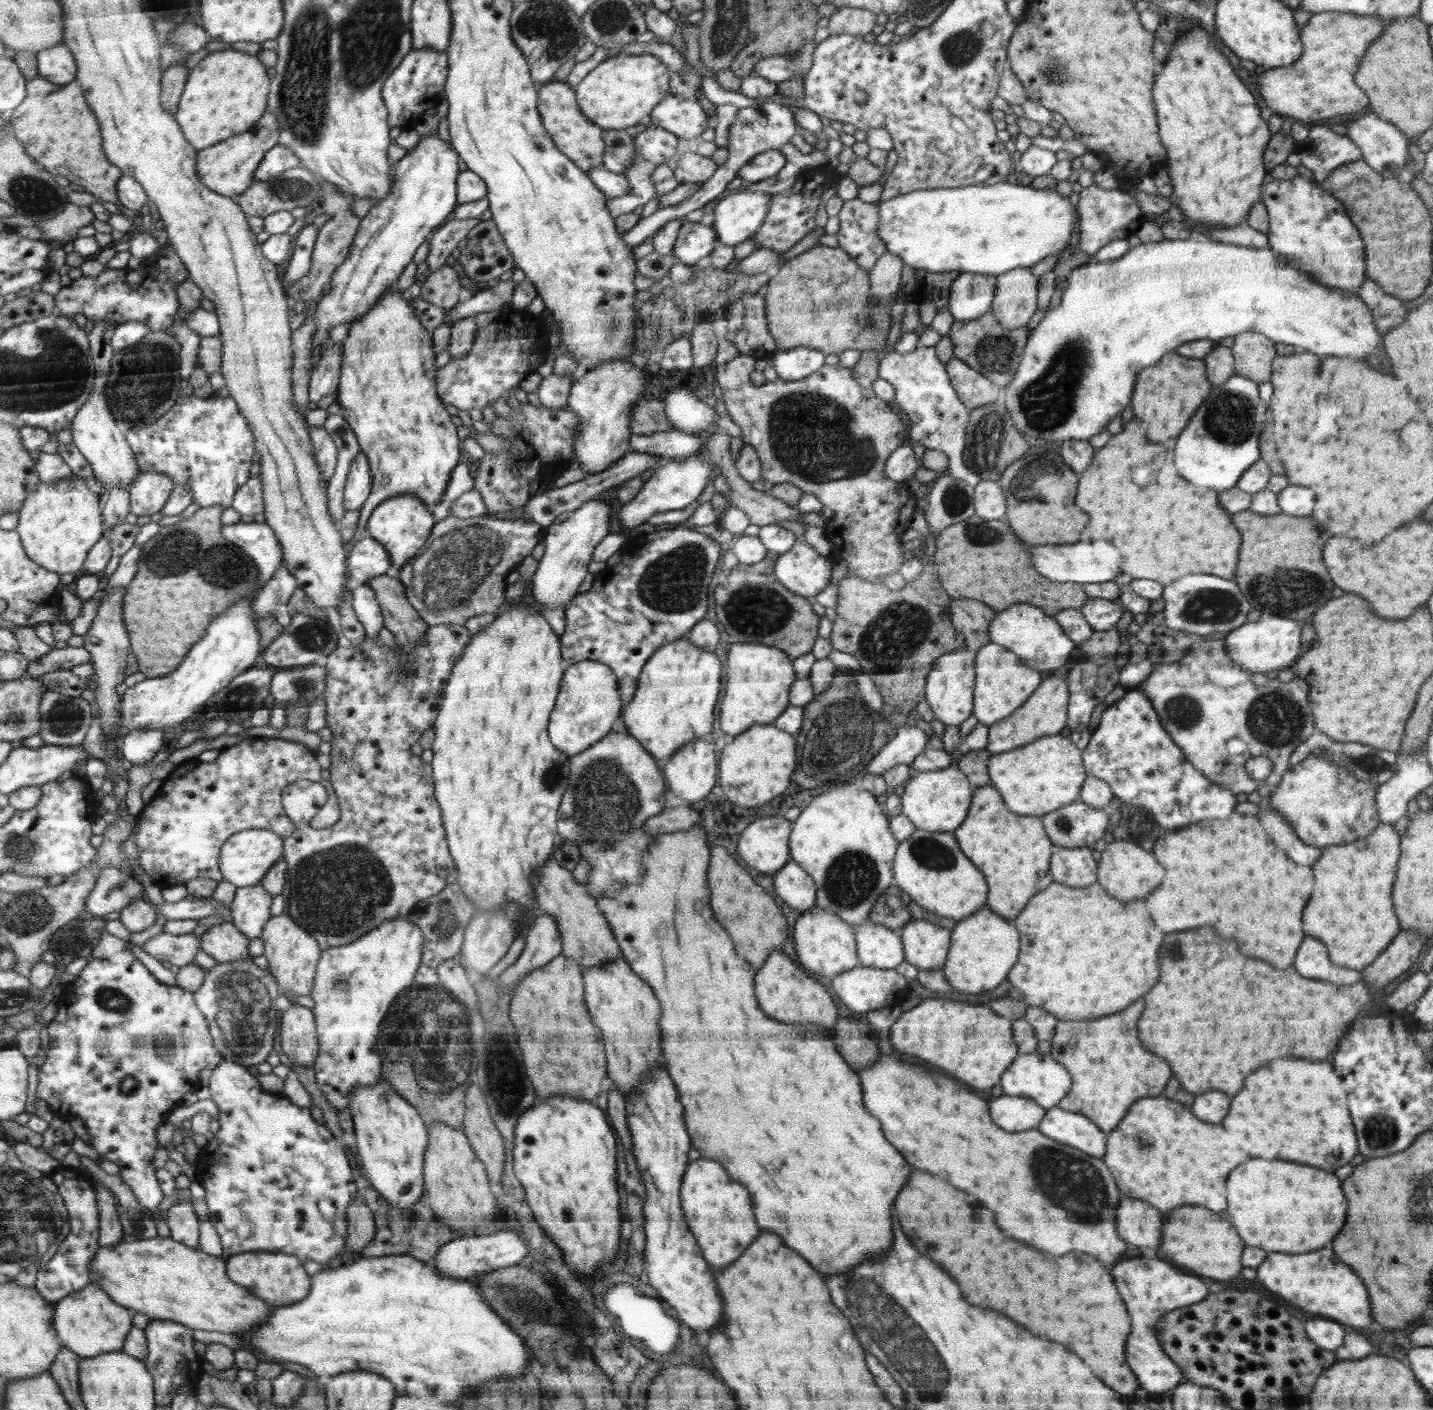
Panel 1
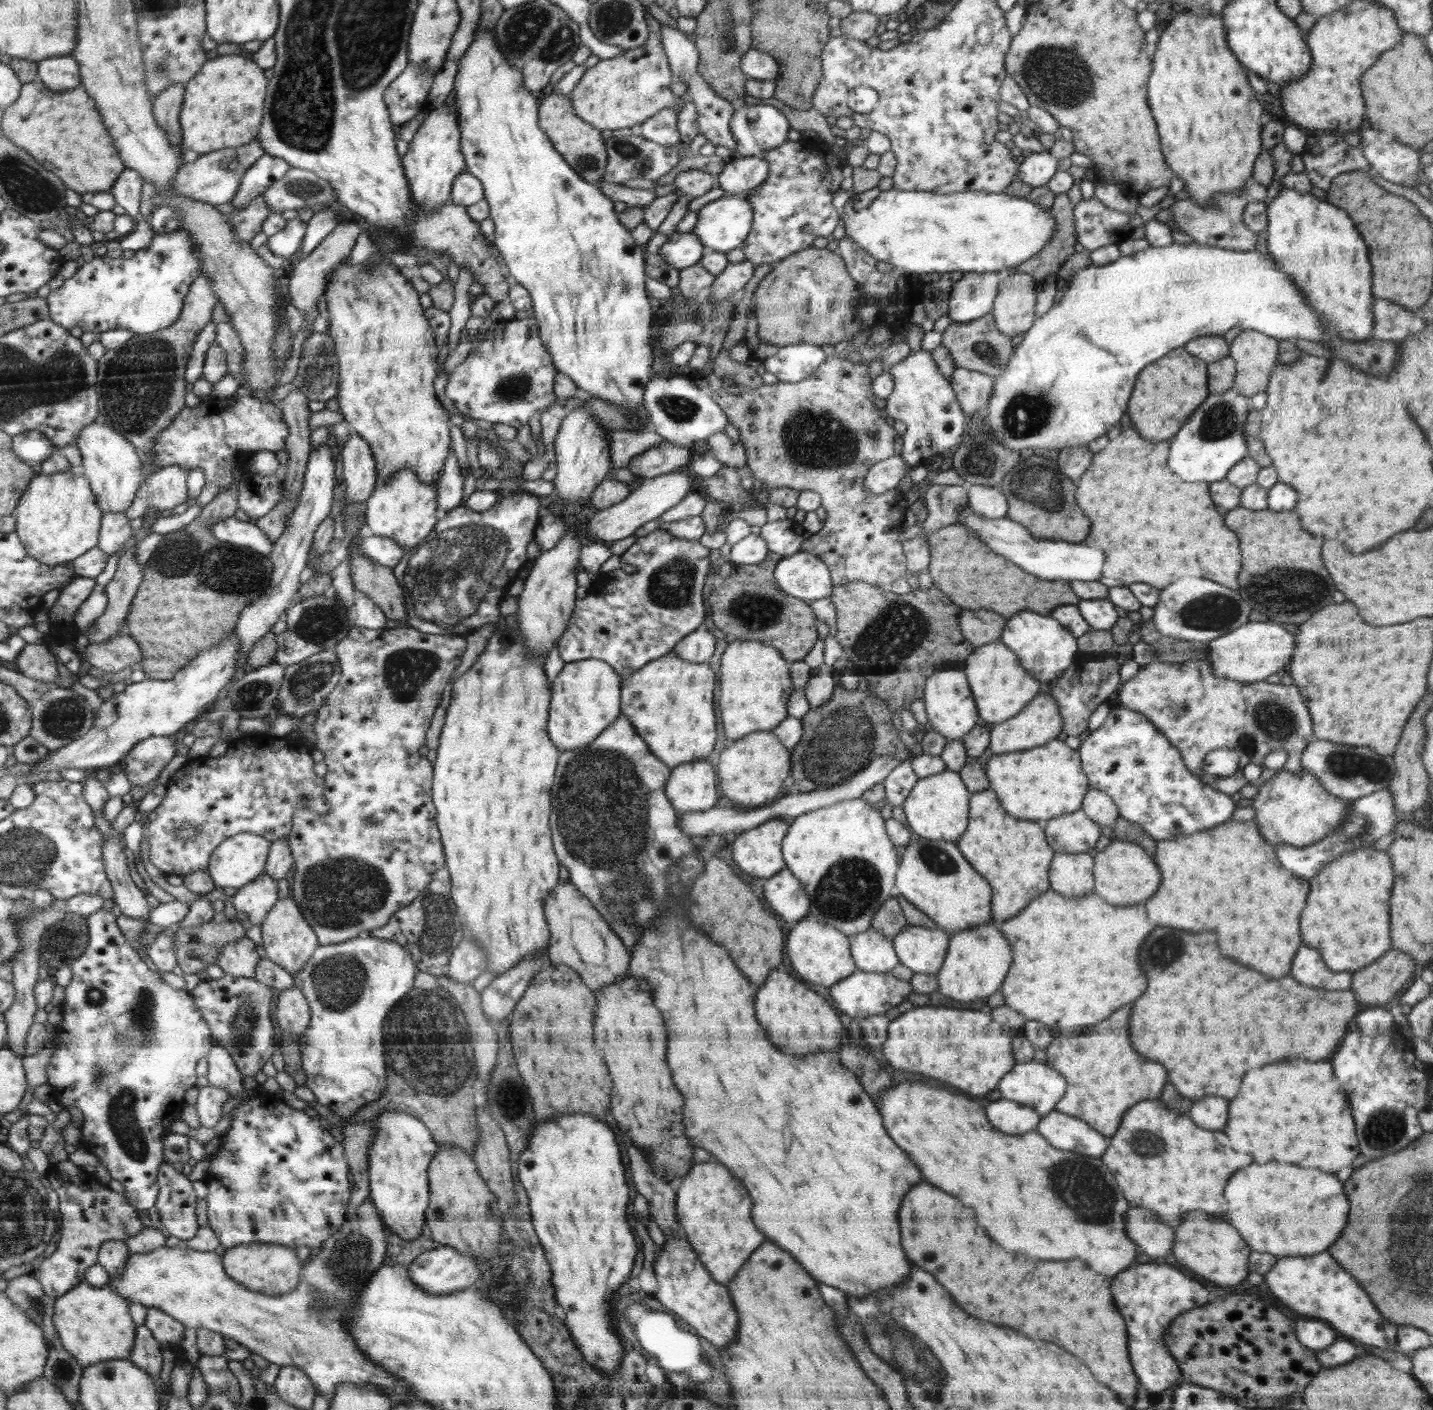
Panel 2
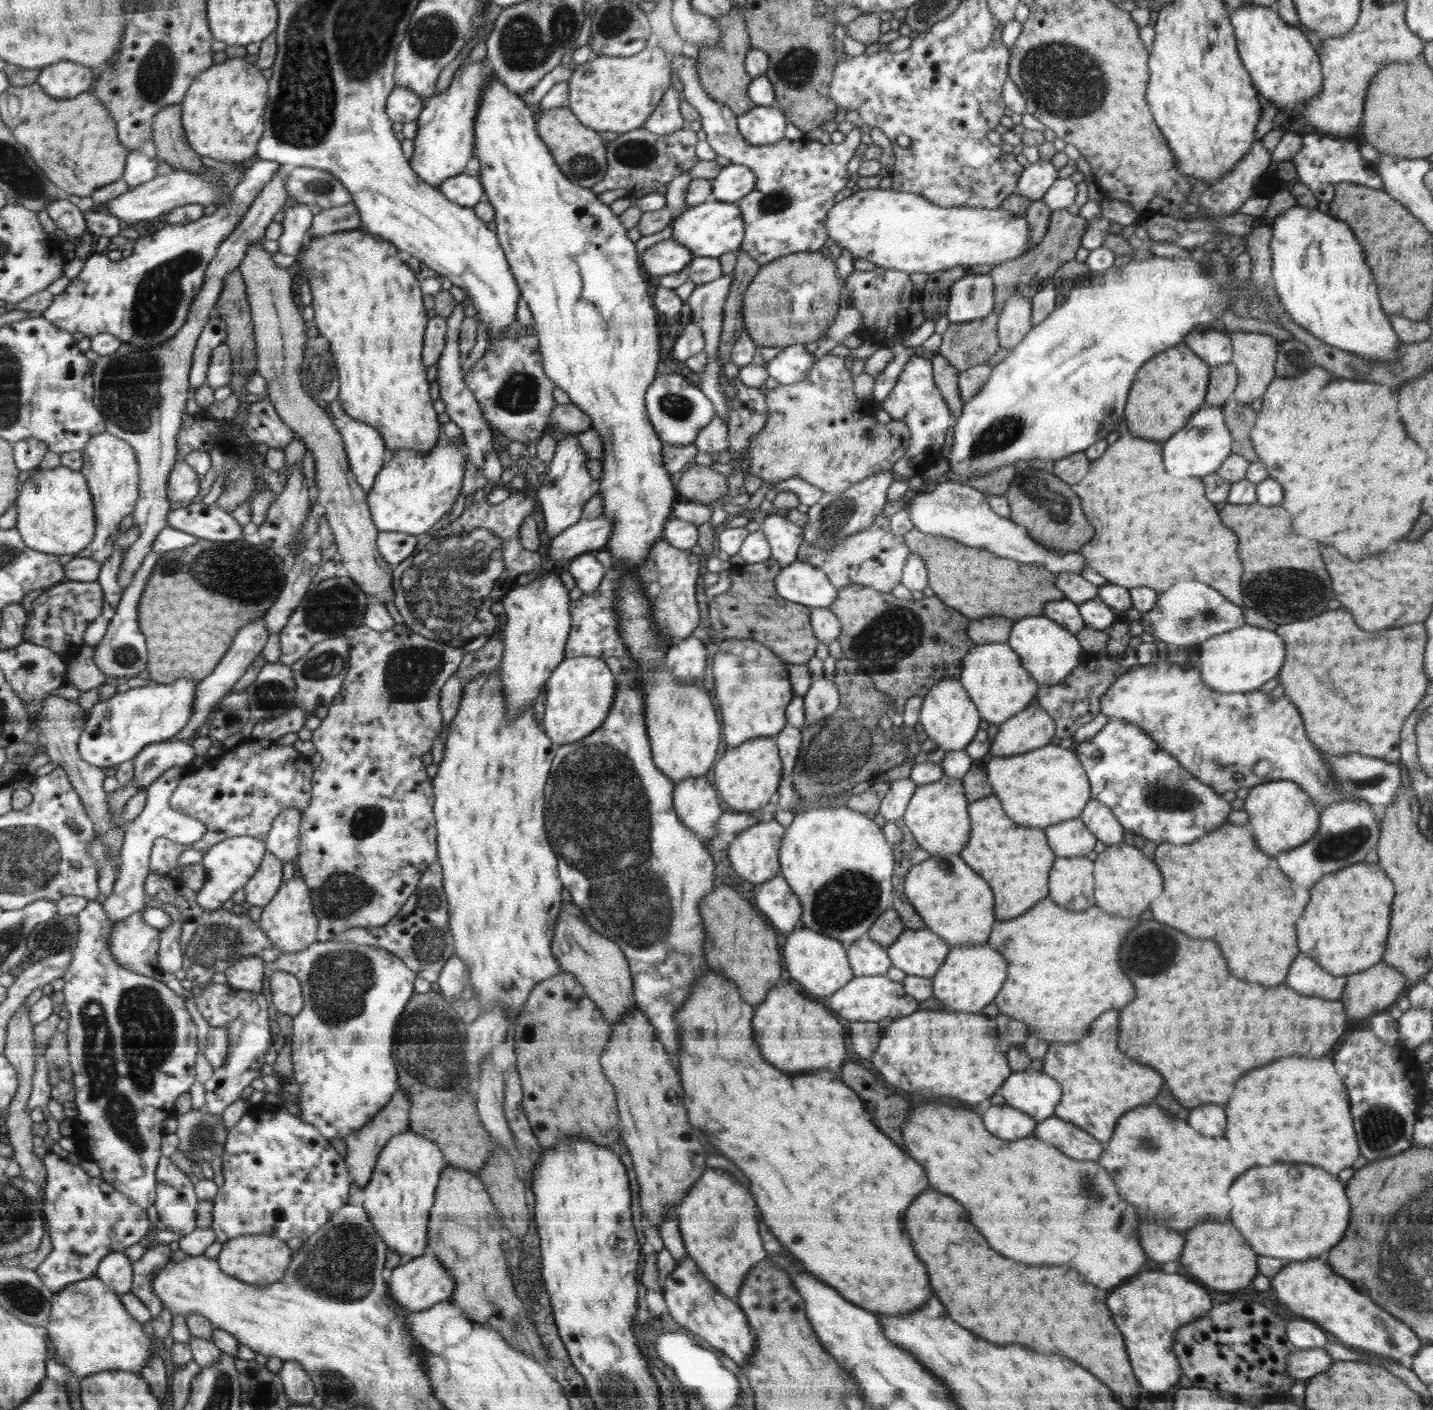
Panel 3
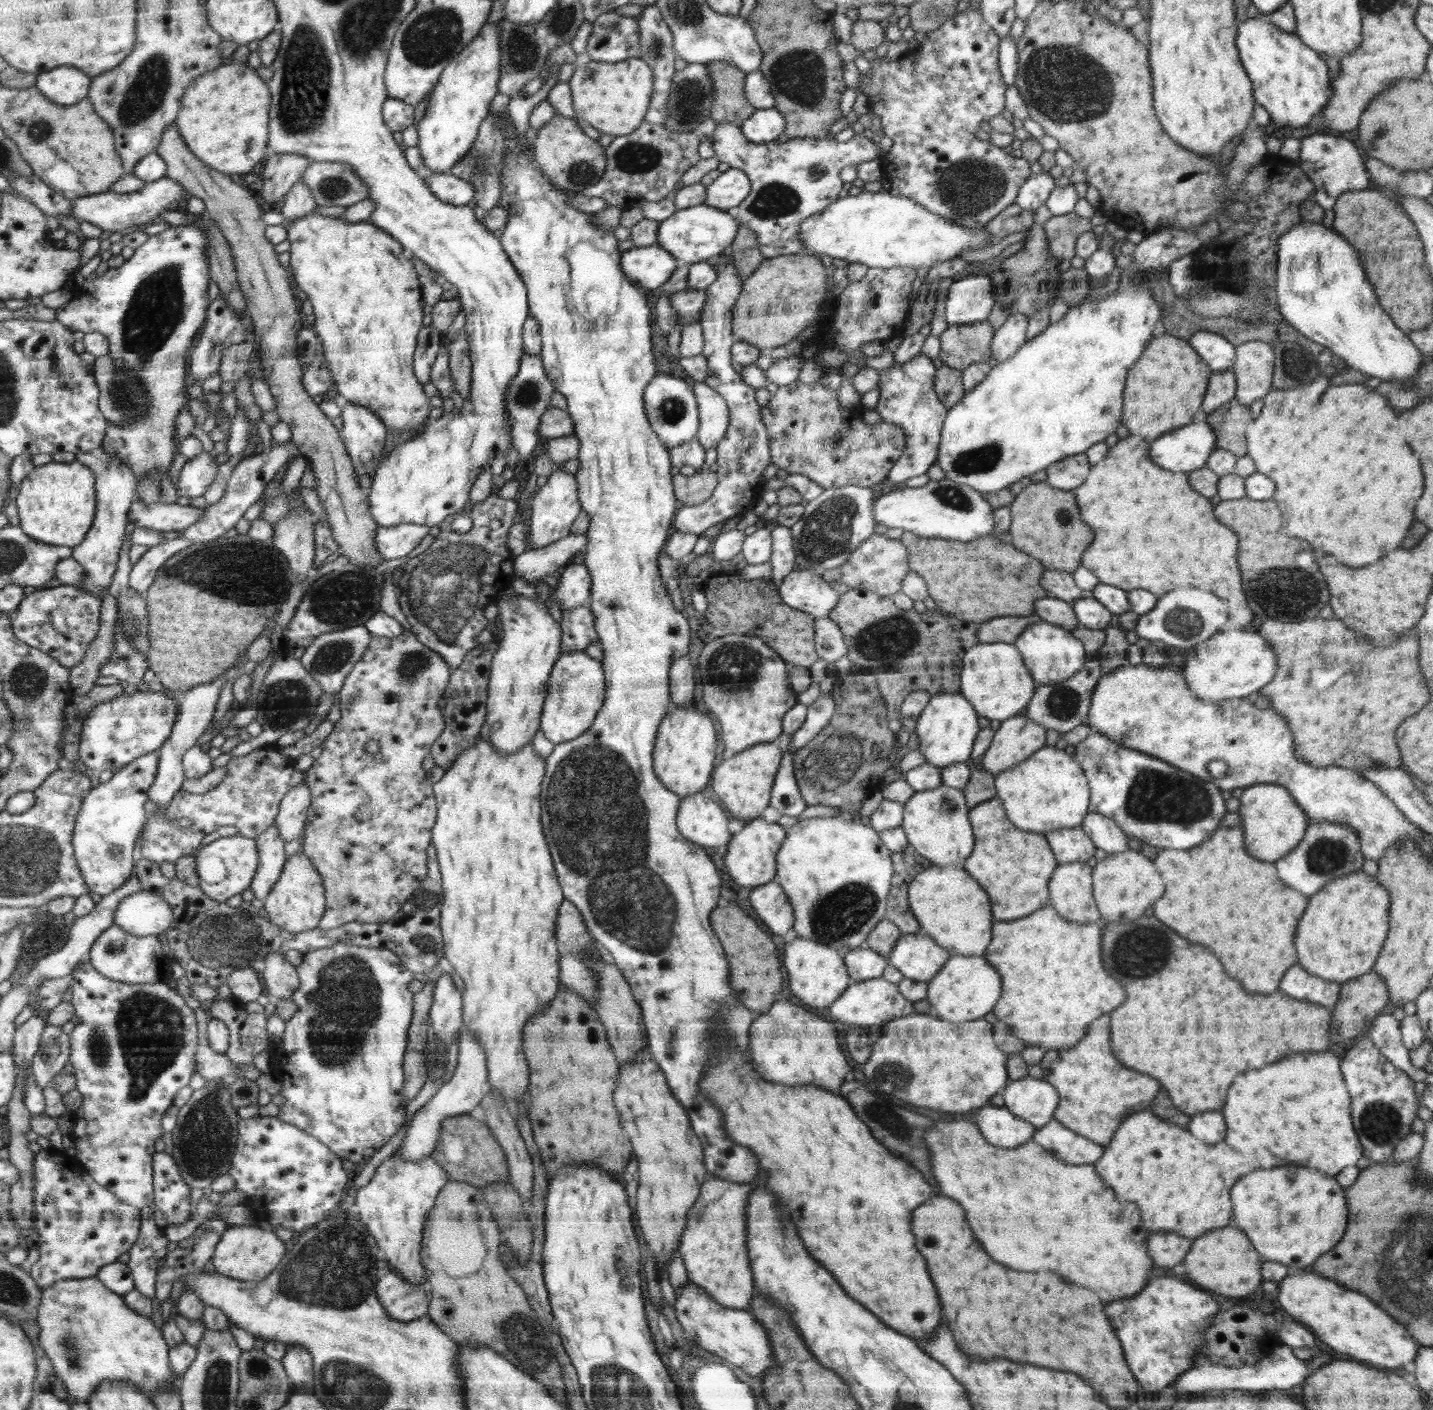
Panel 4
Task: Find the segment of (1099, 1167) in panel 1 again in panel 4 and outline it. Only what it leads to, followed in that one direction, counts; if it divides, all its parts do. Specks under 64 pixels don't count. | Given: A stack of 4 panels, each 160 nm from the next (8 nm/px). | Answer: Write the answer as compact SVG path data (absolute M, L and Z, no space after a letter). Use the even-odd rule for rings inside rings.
M966 1120L938 1122L926 1132L926 1144L932 1154L934 1178L940 1192L962 1204L972 1232L994 1262L1020 1272L1044 1268L1064 1274L1070 1282L1090 1288L1108 1302L1136 1296L1150 1280L1152 1258L1148 1256L1148 1232L1142 1226L1140 1212L1132 1202L1124 1206L1124 1202L1114 1196L1112 1188L1094 1172L1094 1166L1064 1164L1055 1154L1031 1140L1014 1150L986 1144L976 1124Z

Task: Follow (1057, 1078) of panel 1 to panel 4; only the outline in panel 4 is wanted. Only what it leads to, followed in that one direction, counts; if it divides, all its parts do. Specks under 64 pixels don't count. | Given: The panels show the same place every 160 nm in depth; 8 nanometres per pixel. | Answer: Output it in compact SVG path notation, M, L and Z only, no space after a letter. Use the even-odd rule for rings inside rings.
M1030 1076L1008 1082L1000 1093L1004 1098L1003 1106L1036 1129L1053 1119L1060 1102L1058 1092L1050 1082Z

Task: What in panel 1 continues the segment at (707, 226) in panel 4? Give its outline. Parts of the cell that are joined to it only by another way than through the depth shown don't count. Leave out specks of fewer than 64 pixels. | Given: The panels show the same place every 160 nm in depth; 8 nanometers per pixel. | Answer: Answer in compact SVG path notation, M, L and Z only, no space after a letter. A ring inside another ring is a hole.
M758 191L732 194L718 201L713 208L712 216L707 220L714 227L720 243L735 247L744 241L748 241L751 238L751 234L760 228L760 225L767 218L772 204L774 204L774 194Z

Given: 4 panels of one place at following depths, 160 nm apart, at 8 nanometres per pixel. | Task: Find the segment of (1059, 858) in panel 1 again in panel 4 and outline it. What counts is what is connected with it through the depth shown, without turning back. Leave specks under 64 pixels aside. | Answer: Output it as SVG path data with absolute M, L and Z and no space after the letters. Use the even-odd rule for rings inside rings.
M1072 862L1054 869L1049 886L1049 904L1066 920L1088 924L1101 920L1093 896L1092 867L1087 863Z

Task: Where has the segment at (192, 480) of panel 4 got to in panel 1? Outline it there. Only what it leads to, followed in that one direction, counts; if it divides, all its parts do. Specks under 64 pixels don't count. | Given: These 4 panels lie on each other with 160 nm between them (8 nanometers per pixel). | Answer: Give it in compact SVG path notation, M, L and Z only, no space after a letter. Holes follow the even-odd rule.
M139 473L128 489L129 512L137 516L151 516L156 512L161 512L175 485L165 474Z

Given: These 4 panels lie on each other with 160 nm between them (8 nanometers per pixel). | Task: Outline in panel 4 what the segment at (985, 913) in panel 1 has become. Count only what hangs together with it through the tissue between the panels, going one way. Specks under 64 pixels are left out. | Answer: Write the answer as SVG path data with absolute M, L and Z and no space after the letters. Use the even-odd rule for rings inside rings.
M951 955L932 980L927 983L926 1000L931 1004L932 1016L948 1022L970 1022L986 1016L1000 998L1000 973L992 966L982 955L981 956L964 956Z

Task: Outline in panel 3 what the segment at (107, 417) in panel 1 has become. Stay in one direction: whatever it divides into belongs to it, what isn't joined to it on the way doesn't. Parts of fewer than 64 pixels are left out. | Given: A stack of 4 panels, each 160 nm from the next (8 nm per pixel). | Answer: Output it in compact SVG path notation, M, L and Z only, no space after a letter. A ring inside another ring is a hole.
M107 430L92 437L82 449L83 465L80 472L87 477L91 494L94 496L96 514L95 538L77 556L93 558L103 565L114 552L113 540L119 532L118 524L134 512L139 498L139 463L134 446Z

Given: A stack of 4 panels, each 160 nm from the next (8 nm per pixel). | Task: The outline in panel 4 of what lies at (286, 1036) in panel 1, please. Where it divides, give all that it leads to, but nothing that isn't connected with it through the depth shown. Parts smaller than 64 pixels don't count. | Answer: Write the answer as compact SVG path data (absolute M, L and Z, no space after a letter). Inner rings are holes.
M282 953L267 954L264 958L266 967L262 970L267 991L278 1000L292 998L301 984L297 968L284 957Z

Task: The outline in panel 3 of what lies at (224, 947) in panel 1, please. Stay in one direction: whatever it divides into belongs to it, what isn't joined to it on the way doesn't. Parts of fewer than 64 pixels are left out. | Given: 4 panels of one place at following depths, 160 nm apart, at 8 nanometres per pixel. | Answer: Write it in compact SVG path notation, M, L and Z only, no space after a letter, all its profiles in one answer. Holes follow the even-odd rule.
M261 954L241 958L234 966L224 971L227 983L238 990L261 992L264 975L267 973L262 961Z

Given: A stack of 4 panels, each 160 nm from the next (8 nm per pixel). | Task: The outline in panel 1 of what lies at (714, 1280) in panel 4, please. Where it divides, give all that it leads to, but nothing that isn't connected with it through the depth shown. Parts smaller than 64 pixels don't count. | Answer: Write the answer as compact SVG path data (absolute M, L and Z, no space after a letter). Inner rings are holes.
M706 1158L692 1161L687 1168L681 1192L682 1209L690 1230L698 1239L703 1257L714 1272L740 1258L742 1252L758 1237L760 1230L754 1222L750 1194L742 1184L728 1178L722 1164Z

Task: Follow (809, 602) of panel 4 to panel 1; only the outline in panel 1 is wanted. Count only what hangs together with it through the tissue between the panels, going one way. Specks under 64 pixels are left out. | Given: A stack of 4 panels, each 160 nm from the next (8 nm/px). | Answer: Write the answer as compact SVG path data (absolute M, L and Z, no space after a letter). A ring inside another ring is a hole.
M801 539L788 552L779 555L775 575L788 590L814 598L831 582L832 563Z

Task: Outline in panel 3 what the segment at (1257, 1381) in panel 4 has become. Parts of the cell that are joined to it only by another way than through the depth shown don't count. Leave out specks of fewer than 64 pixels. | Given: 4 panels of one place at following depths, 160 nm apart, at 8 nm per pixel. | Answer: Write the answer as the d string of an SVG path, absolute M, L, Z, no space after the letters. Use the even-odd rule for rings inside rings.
M1323 1348L1294 1350L1287 1356L1285 1372L1296 1382L1315 1377L1320 1372L1328 1370L1332 1364L1330 1355Z

